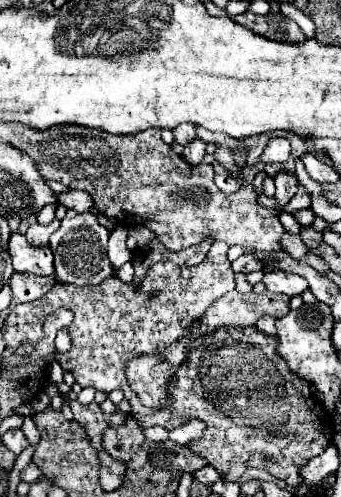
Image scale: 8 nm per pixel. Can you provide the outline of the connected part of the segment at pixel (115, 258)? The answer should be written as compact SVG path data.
M116 228L110 232L108 258L114 268L120 268L122 264L130 262L130 258L132 258L132 250L126 246L126 236L128 236L128 230L124 230L124 228Z

